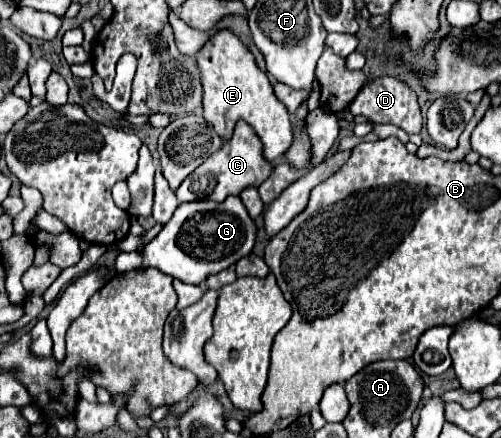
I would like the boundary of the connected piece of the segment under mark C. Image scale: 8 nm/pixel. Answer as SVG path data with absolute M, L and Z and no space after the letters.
M237 122L231 138L225 140L221 150L211 154L185 182L177 188L179 202L193 202L193 200L213 200L223 202L227 196L237 196L243 188L255 186L259 188L269 174L273 172L273 162L263 158L263 146L253 128L247 122Z

